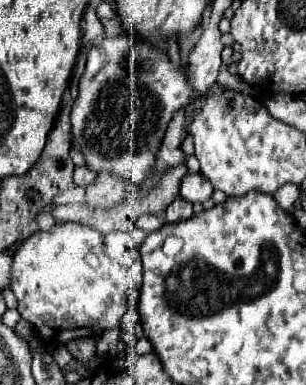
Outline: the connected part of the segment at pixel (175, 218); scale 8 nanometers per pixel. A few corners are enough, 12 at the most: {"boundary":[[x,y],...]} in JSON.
{"boundary":[[175,198],[165,210],[167,222],[193,216],[193,206]]}

